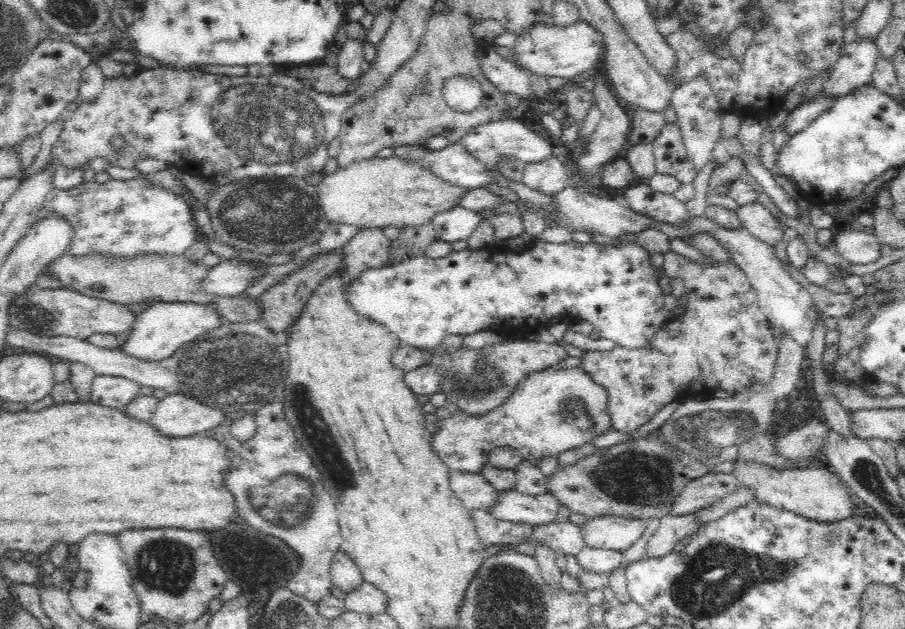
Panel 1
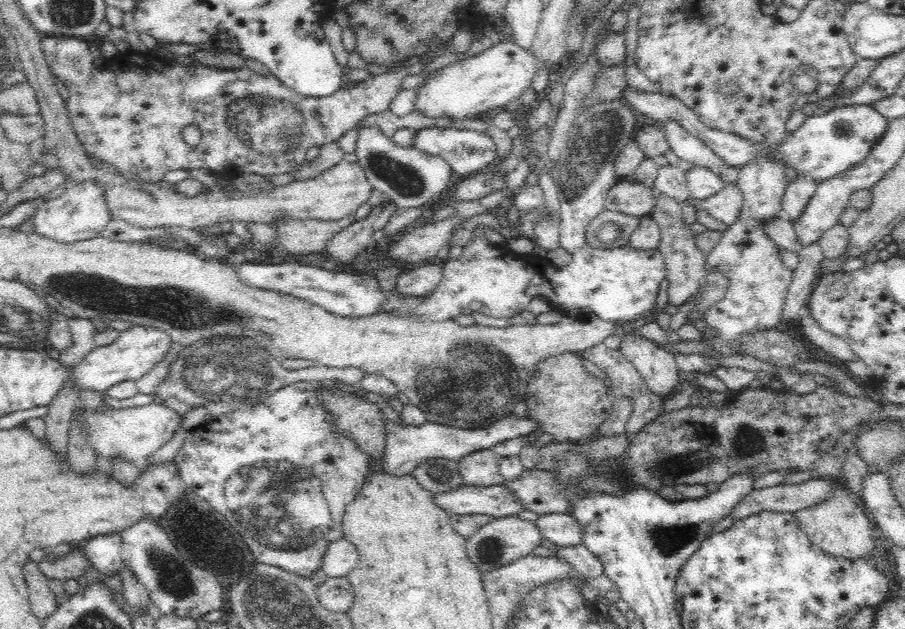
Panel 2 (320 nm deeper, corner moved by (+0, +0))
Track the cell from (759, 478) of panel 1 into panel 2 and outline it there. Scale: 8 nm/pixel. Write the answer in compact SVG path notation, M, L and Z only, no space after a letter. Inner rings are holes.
M839 488L830 499L815 506L797 511L797 522L814 547L825 554L848 561L870 559L876 548L877 530L867 514L857 505L855 498L844 488Z

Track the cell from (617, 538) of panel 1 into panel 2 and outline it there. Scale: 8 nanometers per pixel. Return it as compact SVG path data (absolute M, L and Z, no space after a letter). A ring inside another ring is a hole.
M565 514L540 515L535 522L542 537L557 546L578 546L582 544L581 526L572 516Z

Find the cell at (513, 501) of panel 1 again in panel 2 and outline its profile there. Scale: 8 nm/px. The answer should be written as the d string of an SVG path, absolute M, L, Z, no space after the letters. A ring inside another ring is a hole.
M462 485L456 490L434 495L434 503L450 515L486 515L493 519L516 517L526 511L512 491L503 485Z

